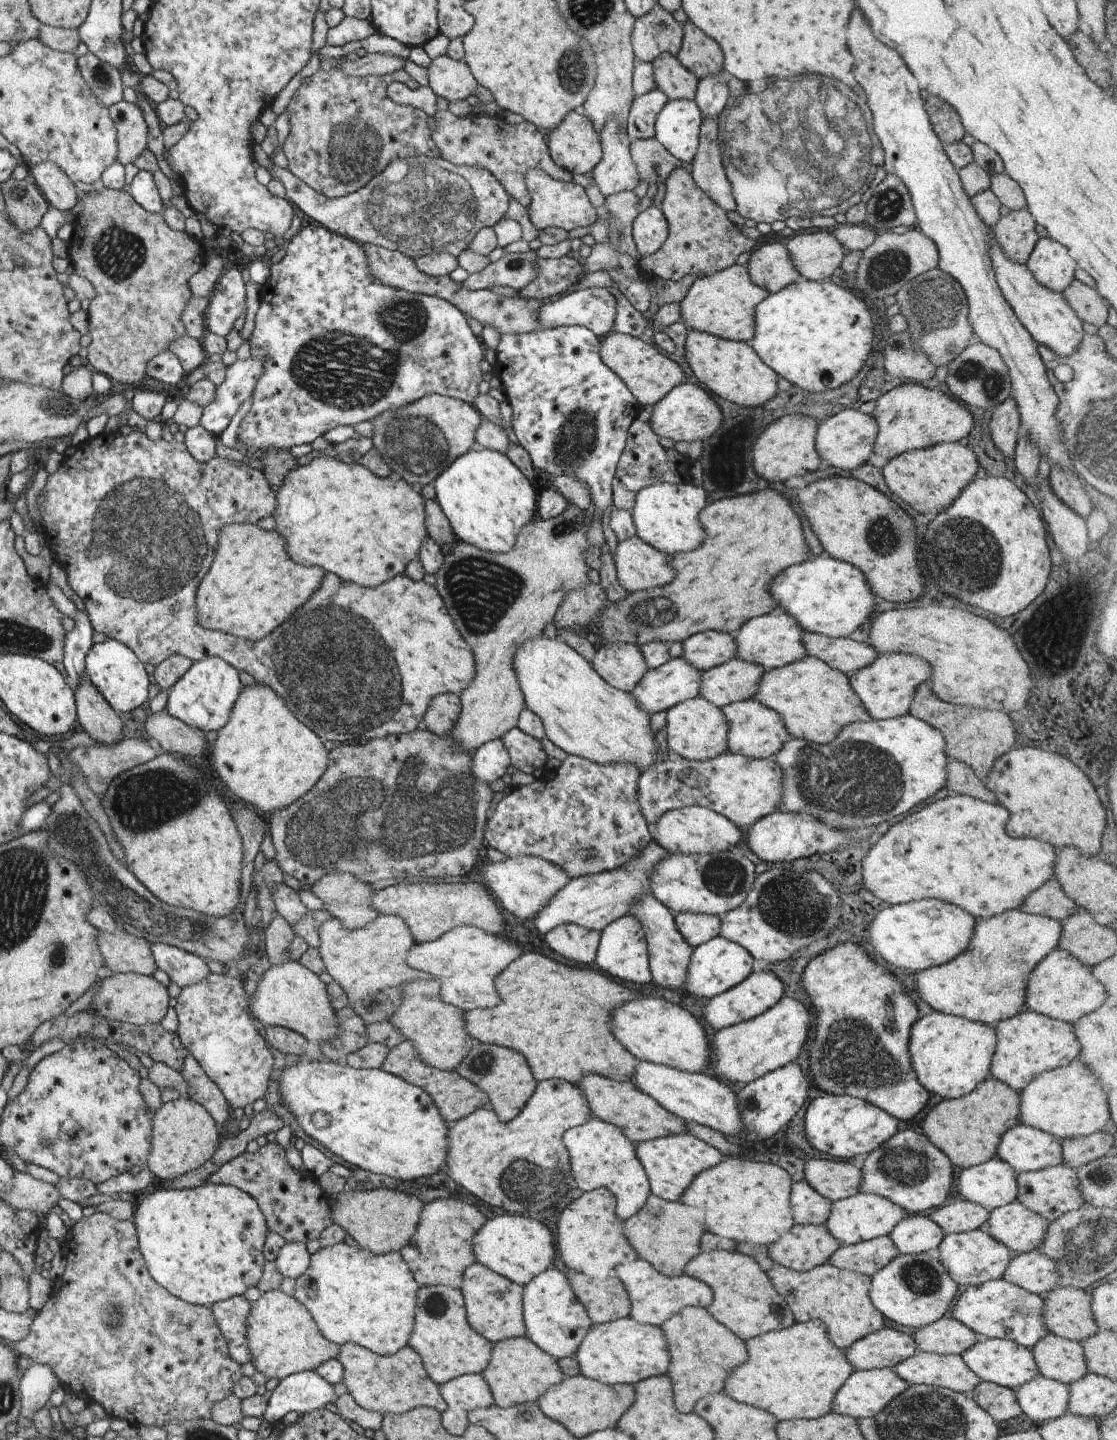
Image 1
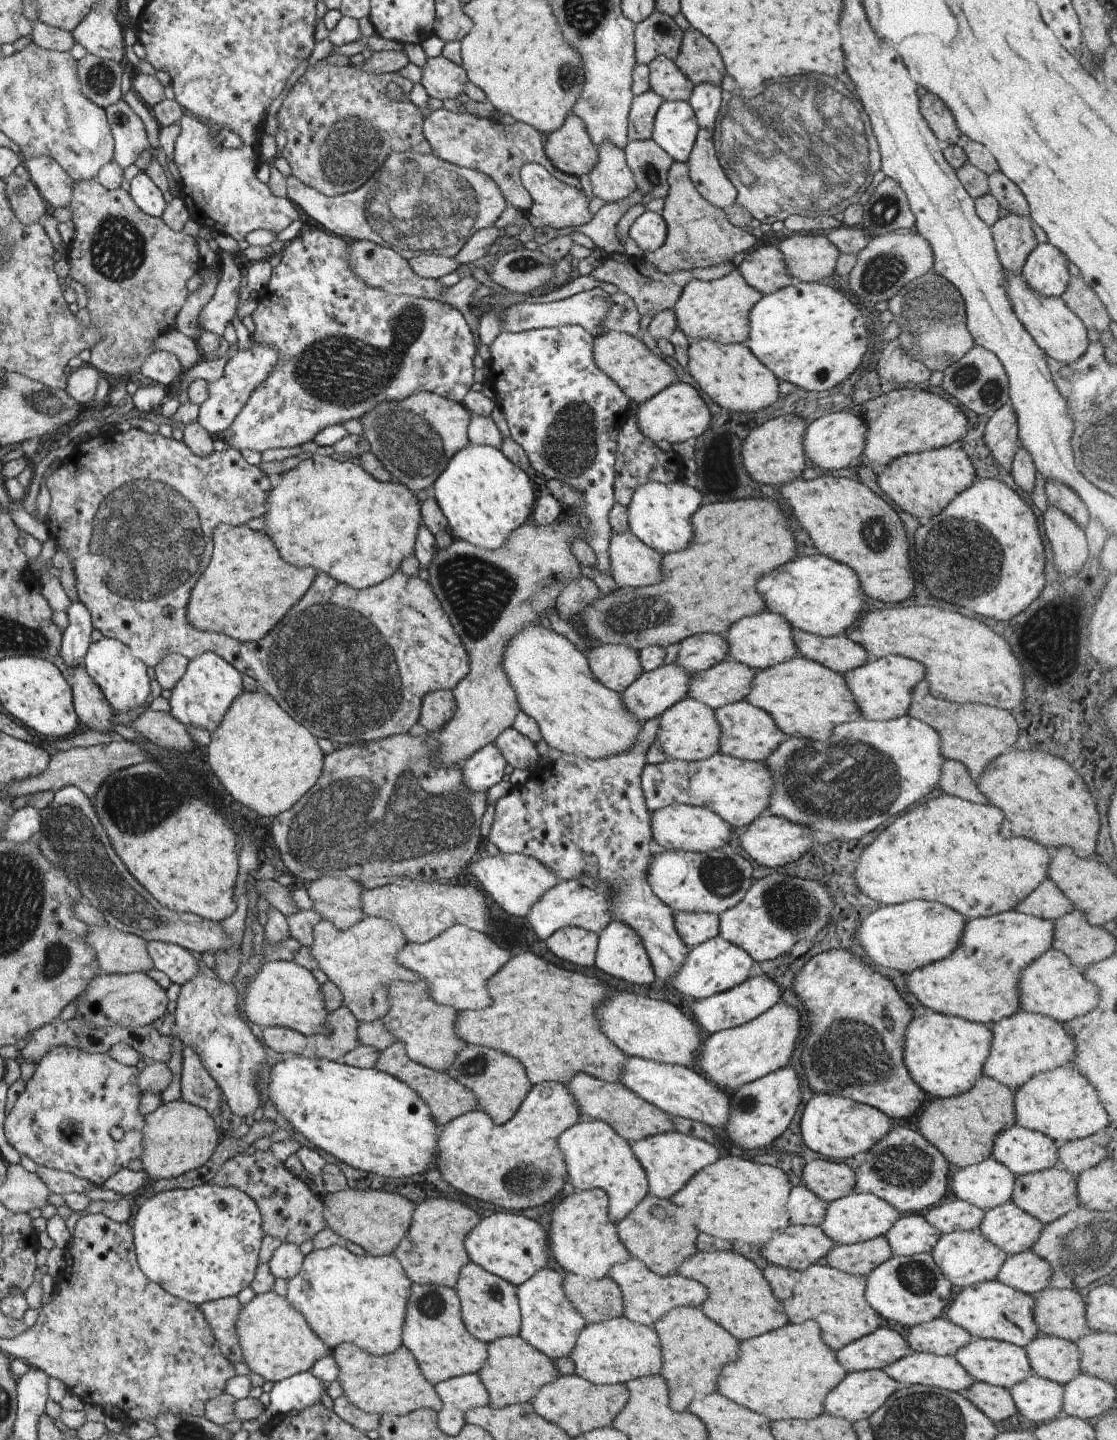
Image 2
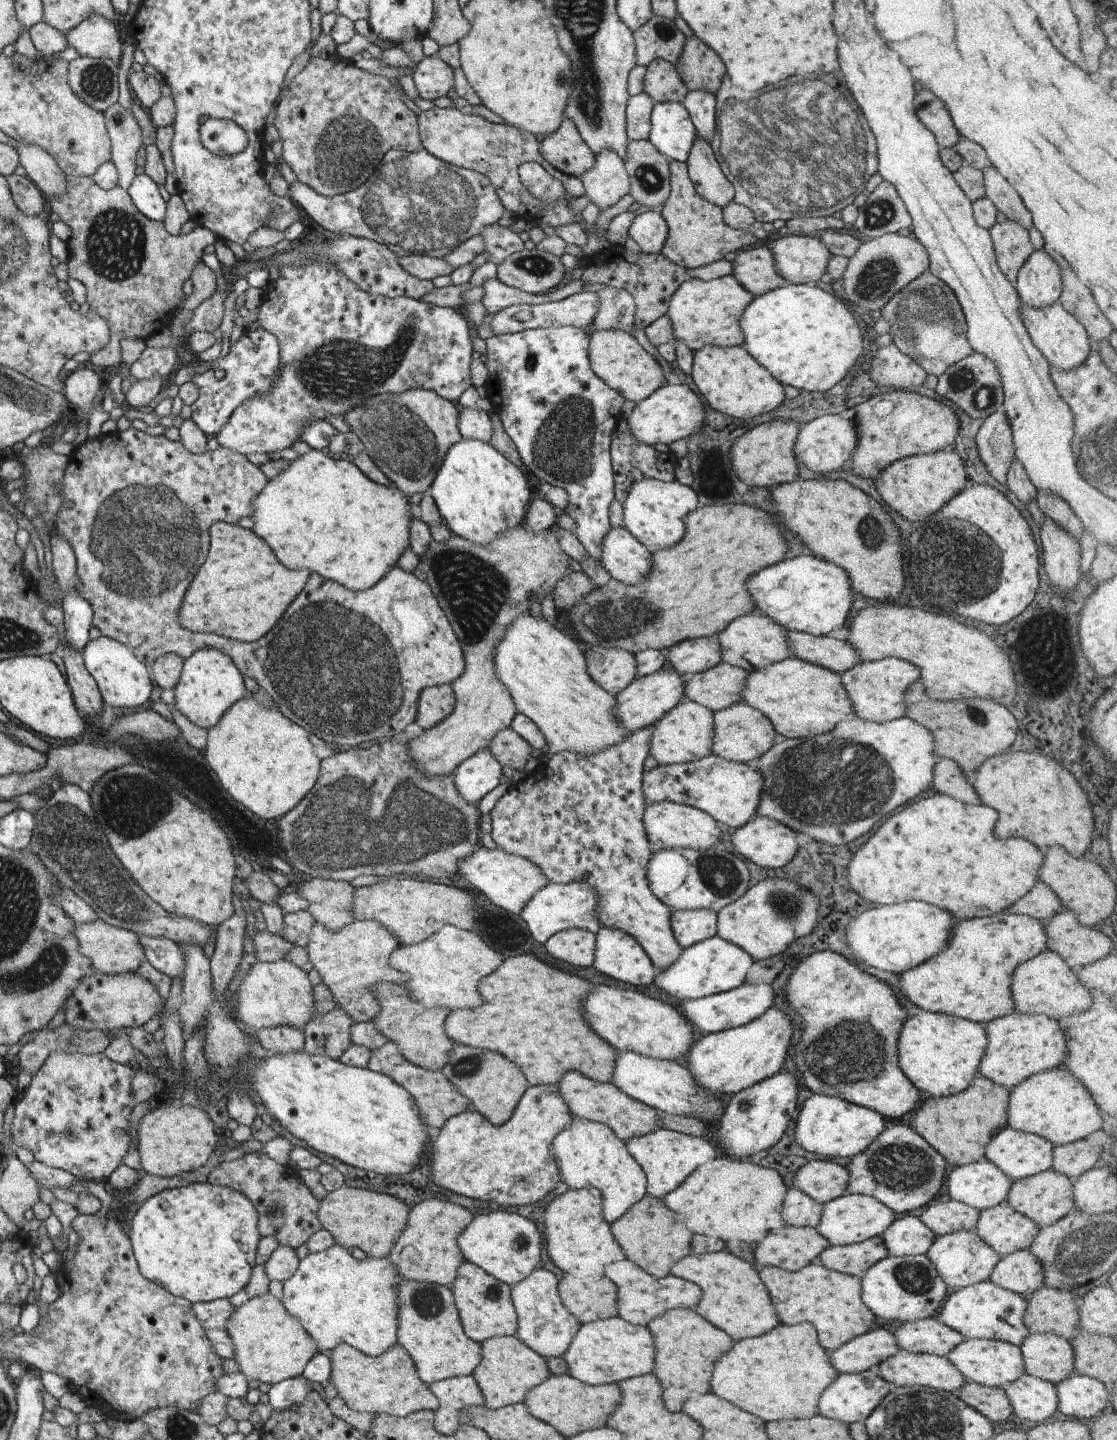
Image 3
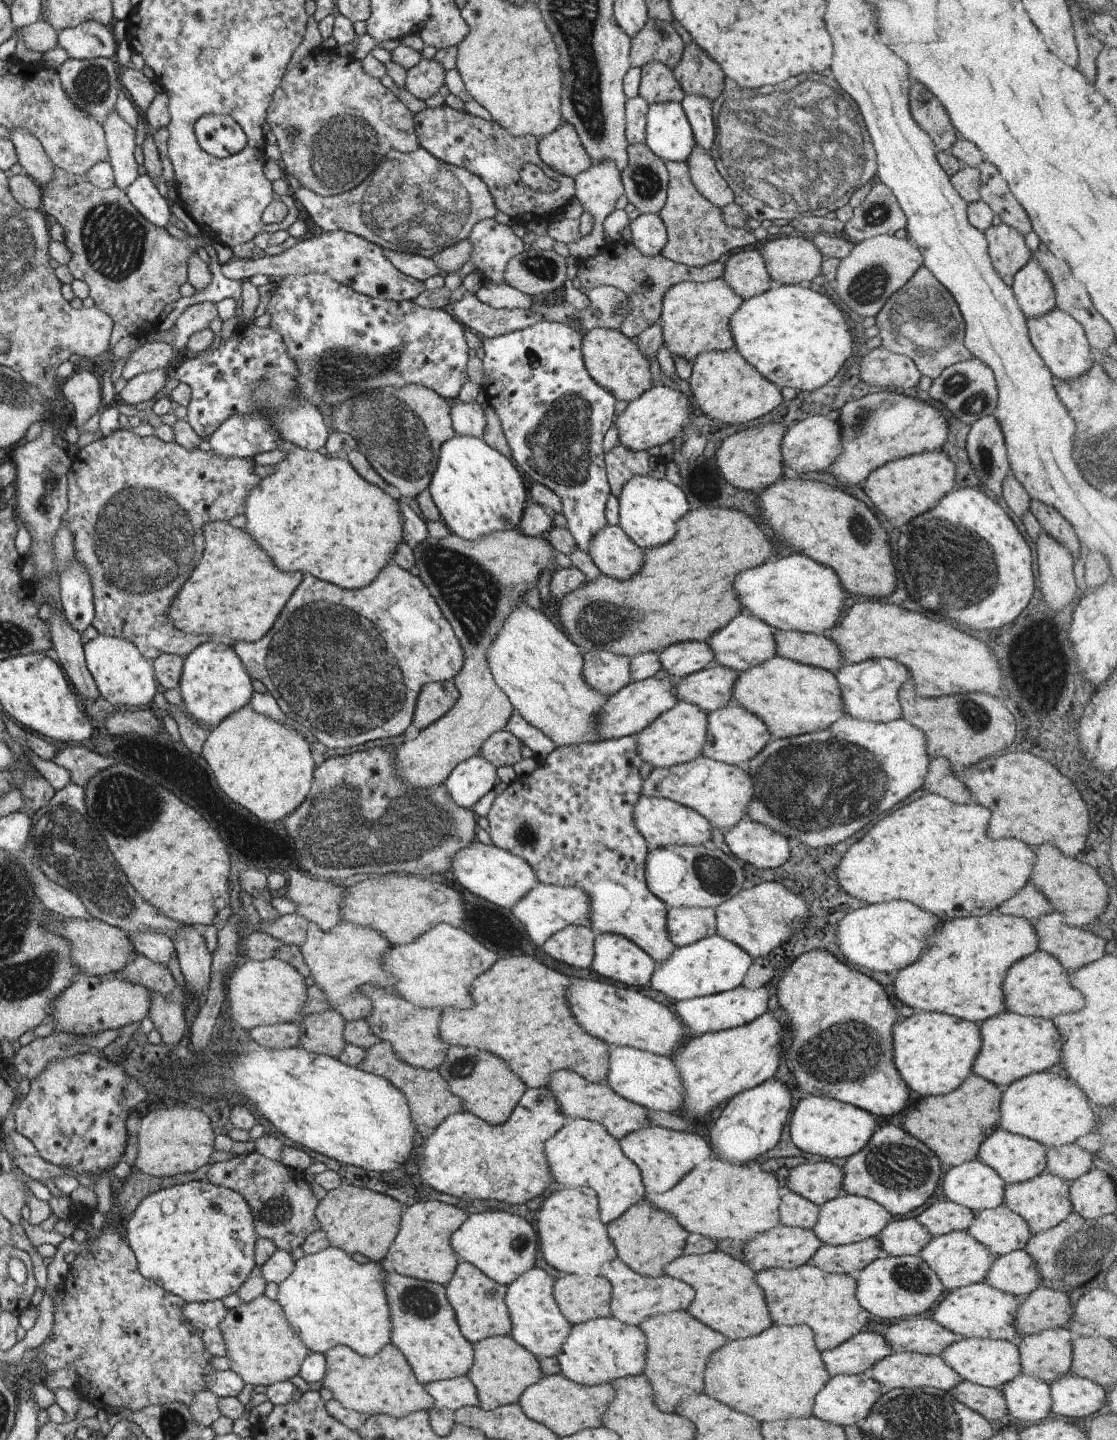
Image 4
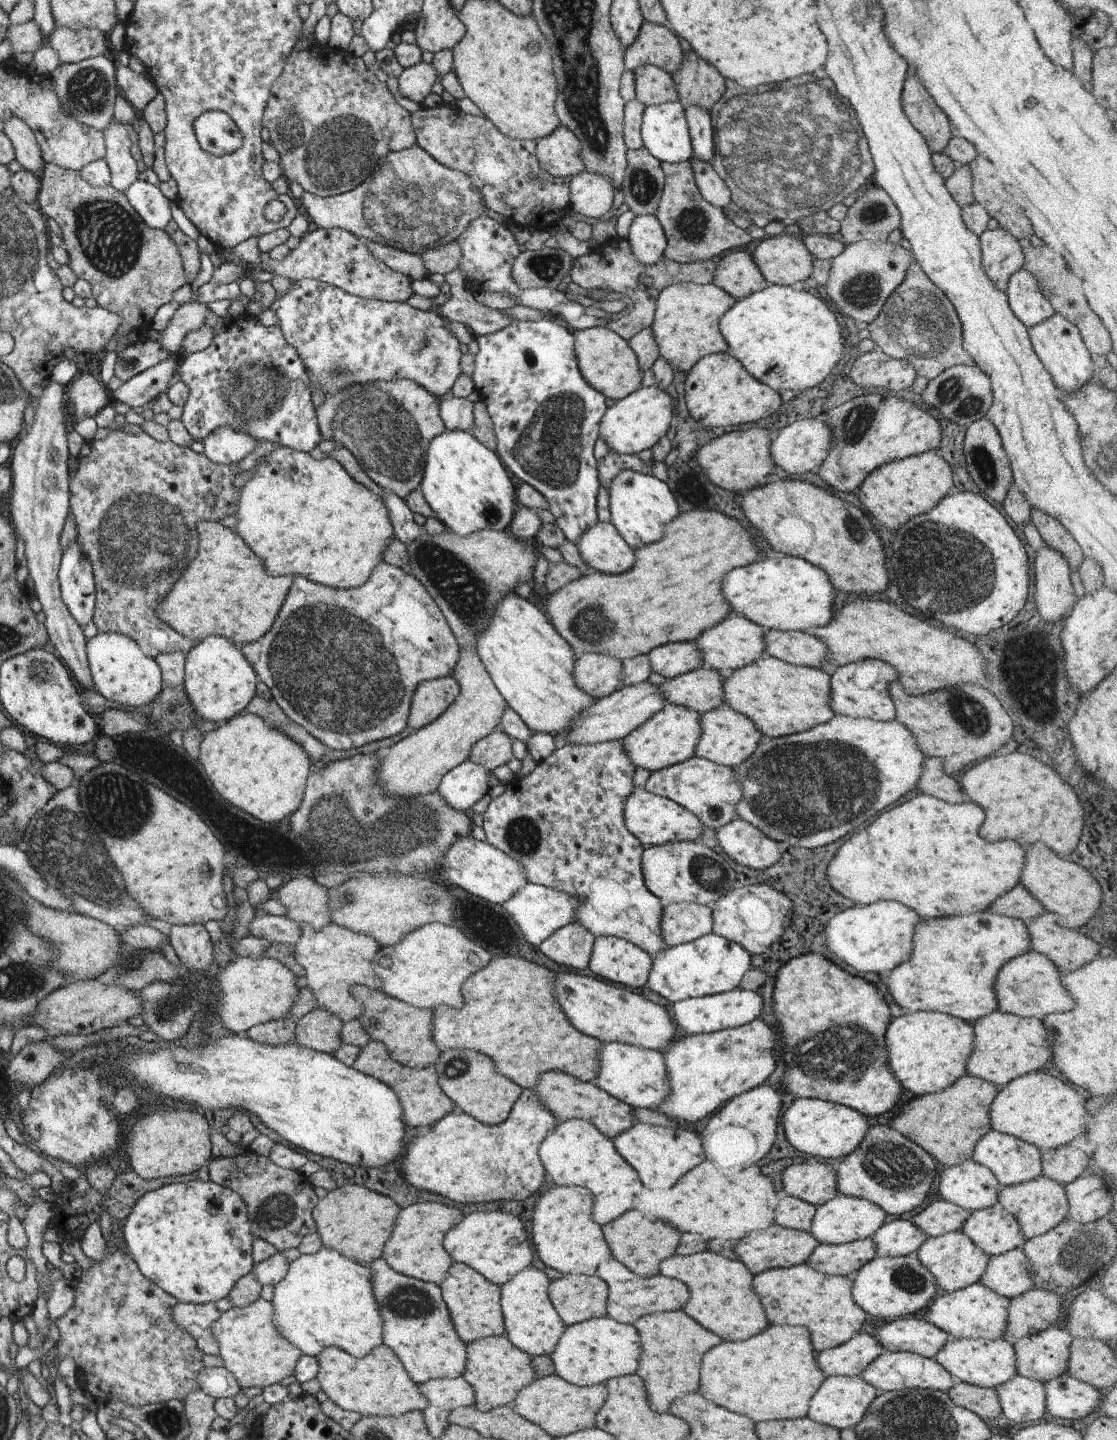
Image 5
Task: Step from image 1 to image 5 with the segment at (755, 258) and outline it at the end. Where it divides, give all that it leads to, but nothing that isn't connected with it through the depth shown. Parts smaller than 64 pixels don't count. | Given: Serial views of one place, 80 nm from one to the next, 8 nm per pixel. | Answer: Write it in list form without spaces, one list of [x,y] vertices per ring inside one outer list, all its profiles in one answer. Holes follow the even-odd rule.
[[[730,252],[717,264],[713,282],[728,291],[737,299],[763,291],[768,281],[760,272],[753,254],[749,252]]]

